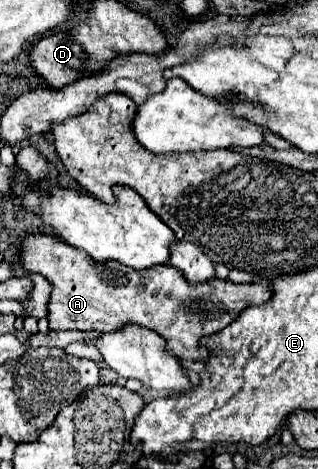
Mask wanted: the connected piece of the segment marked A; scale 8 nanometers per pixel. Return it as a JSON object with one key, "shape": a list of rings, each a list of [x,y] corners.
{"shape":[[[26,234],[20,238],[20,260],[26,272],[40,274],[52,284],[48,302],[50,330],[114,332],[126,322],[134,322],[166,338],[166,350],[182,360],[206,360],[208,352],[198,346],[202,336],[220,332],[246,306],[264,304],[272,298],[270,288],[260,284],[234,284],[220,278],[202,284],[186,282],[182,272],[170,264],[152,266],[150,270],[130,270],[120,262],[98,264],[84,250],[46,234]]]}

